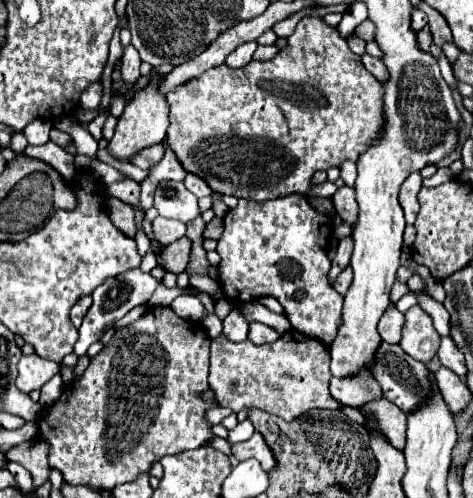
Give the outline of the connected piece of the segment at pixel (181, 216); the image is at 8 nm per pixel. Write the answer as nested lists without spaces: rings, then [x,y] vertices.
[[[165,181],[155,191],[155,207],[161,217],[177,219],[183,223],[193,221],[199,215],[197,197],[185,189],[183,183]]]

